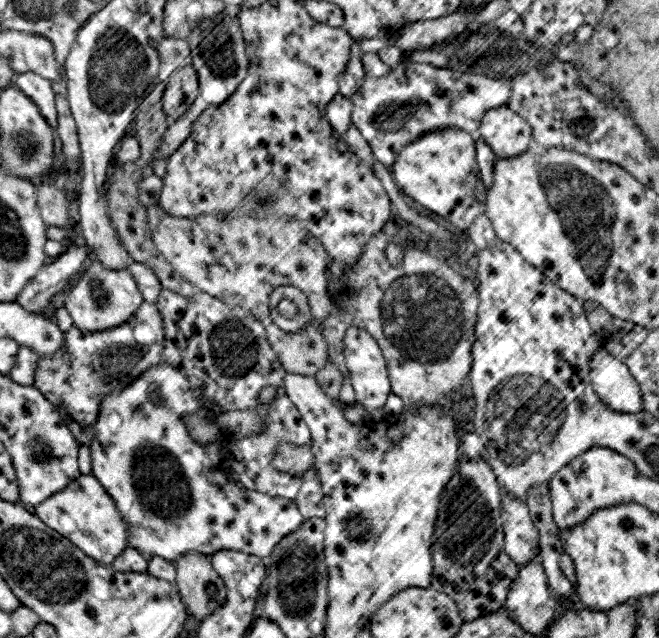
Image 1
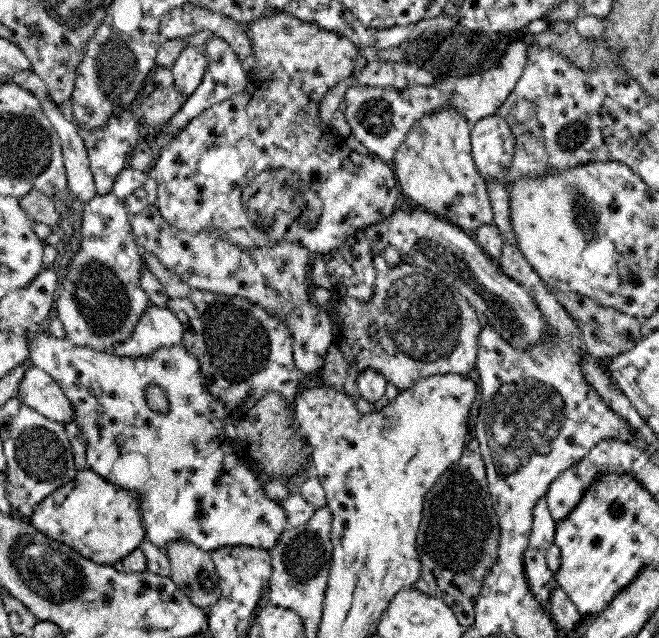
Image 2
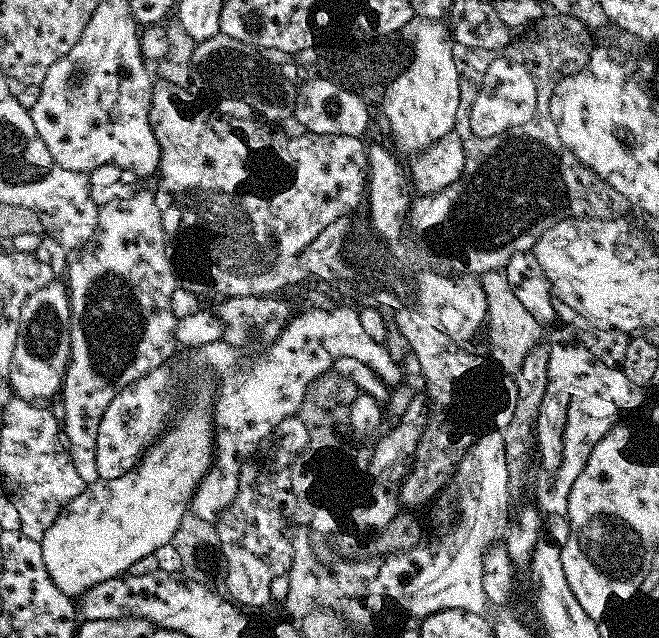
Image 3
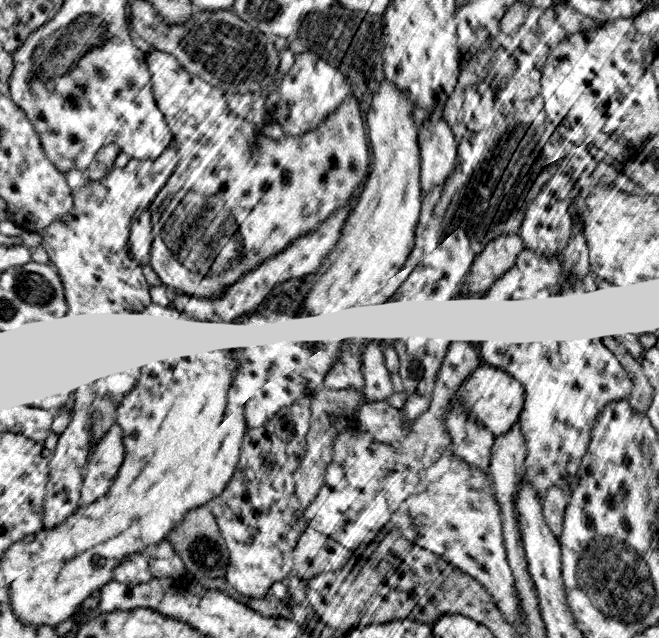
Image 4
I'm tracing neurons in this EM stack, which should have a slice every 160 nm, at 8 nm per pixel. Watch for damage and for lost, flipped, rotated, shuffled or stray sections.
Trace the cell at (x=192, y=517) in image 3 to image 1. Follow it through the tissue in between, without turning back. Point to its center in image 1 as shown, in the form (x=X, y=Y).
(x=201, y=591)

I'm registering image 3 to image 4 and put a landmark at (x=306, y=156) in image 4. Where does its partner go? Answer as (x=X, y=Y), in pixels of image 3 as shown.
(x=305, y=162)

